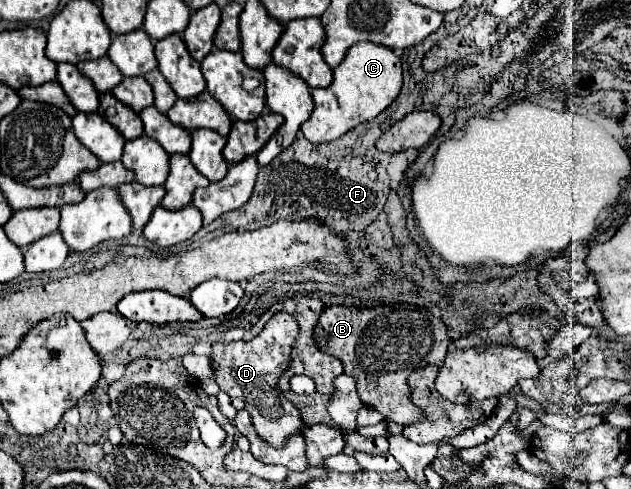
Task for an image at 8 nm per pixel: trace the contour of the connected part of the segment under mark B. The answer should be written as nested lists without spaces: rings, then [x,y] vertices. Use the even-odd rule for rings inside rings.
[[[325,308],[315,330],[313,340],[317,340],[317,348],[325,354],[331,354],[343,362],[345,374],[357,378],[357,392],[361,396],[361,402],[365,406],[375,408],[381,412],[389,422],[409,426],[415,422],[421,422],[425,418],[425,412],[417,408],[411,402],[411,392],[407,386],[407,376],[417,370],[425,368],[429,364],[443,364],[449,338],[447,338],[447,326],[443,320],[433,312],[421,312],[417,308]]]

